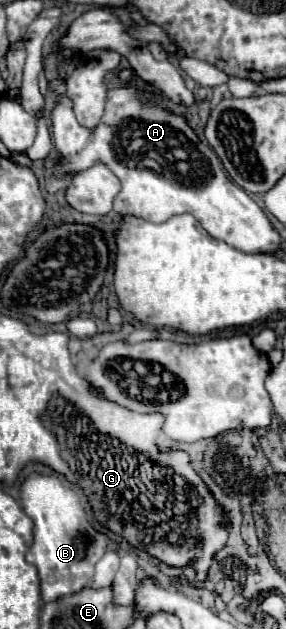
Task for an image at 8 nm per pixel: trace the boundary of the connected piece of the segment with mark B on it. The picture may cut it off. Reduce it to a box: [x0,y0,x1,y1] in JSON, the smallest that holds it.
[19,471,109,601]

